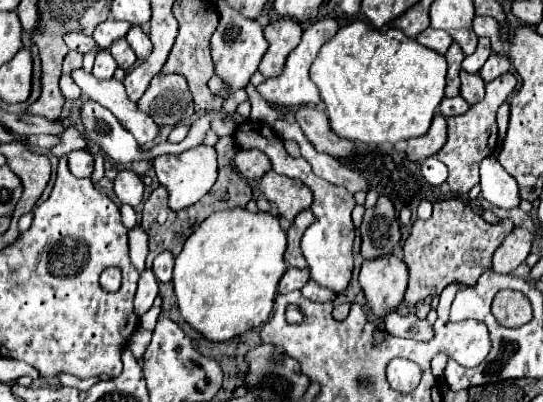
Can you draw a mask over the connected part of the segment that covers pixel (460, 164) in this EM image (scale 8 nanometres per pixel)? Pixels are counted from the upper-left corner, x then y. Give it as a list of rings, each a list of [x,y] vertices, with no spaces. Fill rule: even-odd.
[[[511,73],[497,77],[495,81],[487,83],[487,95],[483,101],[475,103],[465,115],[457,115],[457,117],[447,119],[447,125],[449,125],[447,143],[439,149],[437,157],[439,157],[439,161],[443,161],[449,167],[447,183],[451,187],[451,191],[467,195],[467,191],[479,183],[479,163],[481,163],[481,159],[491,155],[495,151],[495,145],[497,145],[497,121],[495,121],[497,109],[511,95],[511,91],[515,89],[515,83],[517,81]]]

